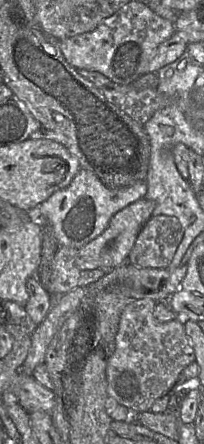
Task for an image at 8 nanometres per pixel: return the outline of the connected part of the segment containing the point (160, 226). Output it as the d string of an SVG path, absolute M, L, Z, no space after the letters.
M151 216L140 230L128 263L142 268L167 268L183 238L184 229L174 216Z

